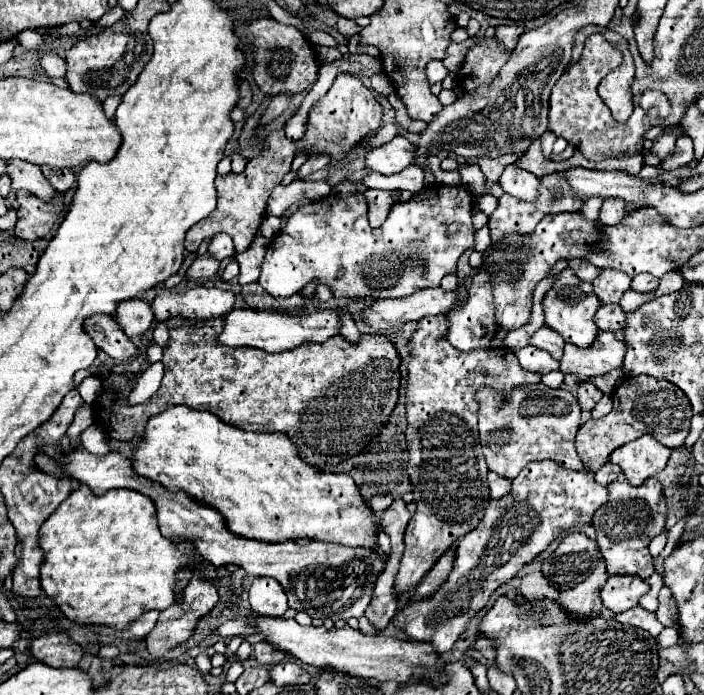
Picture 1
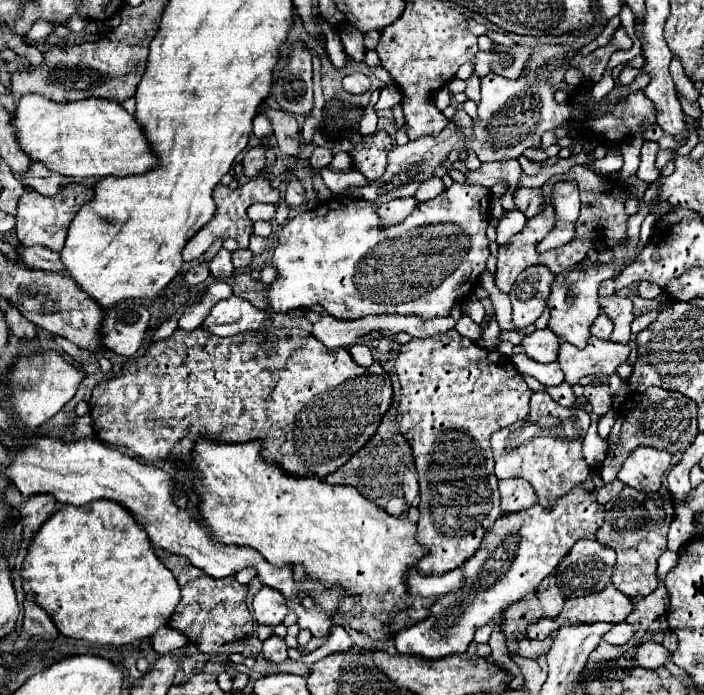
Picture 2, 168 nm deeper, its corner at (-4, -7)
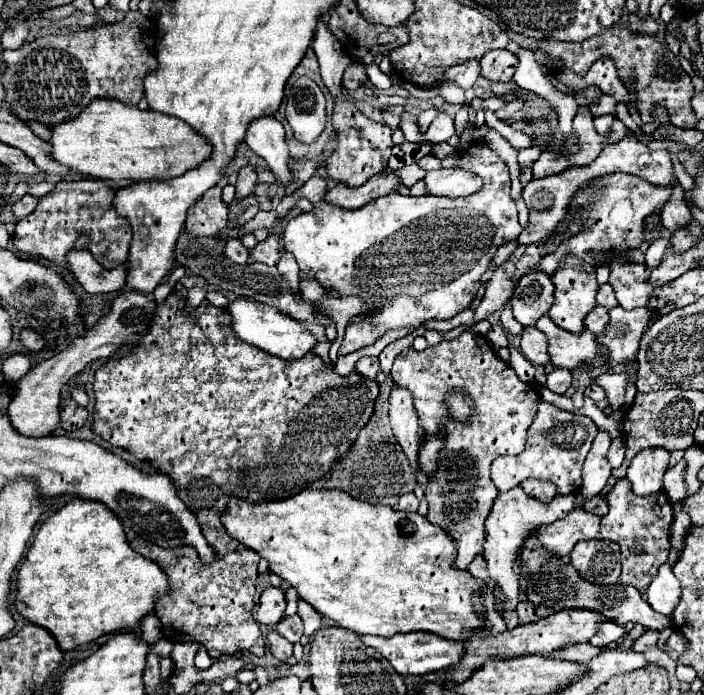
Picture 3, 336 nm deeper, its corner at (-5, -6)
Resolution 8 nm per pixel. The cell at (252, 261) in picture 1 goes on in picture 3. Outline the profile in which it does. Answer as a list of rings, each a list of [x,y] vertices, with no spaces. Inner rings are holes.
[[[286,252],[282,254],[282,258],[280,258],[280,262],[278,262],[278,270],[280,270],[282,276],[286,276],[288,284],[290,284],[294,290],[298,290],[298,278],[300,278],[300,274],[298,274],[298,264],[294,262],[292,254],[286,254]]]

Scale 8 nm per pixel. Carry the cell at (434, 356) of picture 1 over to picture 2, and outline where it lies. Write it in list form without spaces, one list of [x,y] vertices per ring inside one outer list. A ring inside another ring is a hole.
[[[455,329],[427,339],[411,339],[409,343],[401,345],[395,369],[401,381],[401,419],[397,419],[397,425],[411,445],[411,455],[421,487],[421,519],[417,523],[417,541],[427,547],[427,555],[417,561],[417,571],[421,575],[441,575],[461,567],[463,561],[477,551],[485,531],[495,523],[497,517],[503,515],[499,507],[489,437],[493,431],[527,417],[529,397],[533,391],[523,381],[523,375],[517,373],[509,357],[475,345]]]

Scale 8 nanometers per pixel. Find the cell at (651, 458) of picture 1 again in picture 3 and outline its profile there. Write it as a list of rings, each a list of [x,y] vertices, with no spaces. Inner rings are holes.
[[[646,448],[634,456],[626,478],[632,482],[634,494],[648,496],[662,488],[664,472],[670,466],[670,452],[664,448]]]

